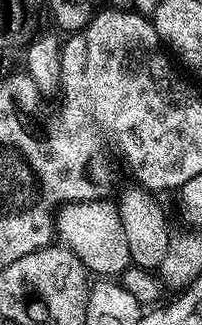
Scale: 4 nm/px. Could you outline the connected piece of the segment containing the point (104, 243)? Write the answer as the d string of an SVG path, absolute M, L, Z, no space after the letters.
M95 198L90 203L66 206L59 215L59 239L75 253L75 257L81 259L86 272L94 276L97 274L97 277L117 277L120 271L130 270L131 267L127 233L123 227L118 204L102 201Z

